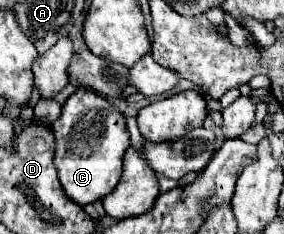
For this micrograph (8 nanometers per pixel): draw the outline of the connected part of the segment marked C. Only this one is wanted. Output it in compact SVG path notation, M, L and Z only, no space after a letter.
M80 88L66 100L60 118L52 122L52 132L56 136L54 166L66 196L84 208L110 194L122 176L122 156L130 146L124 116L92 90Z

